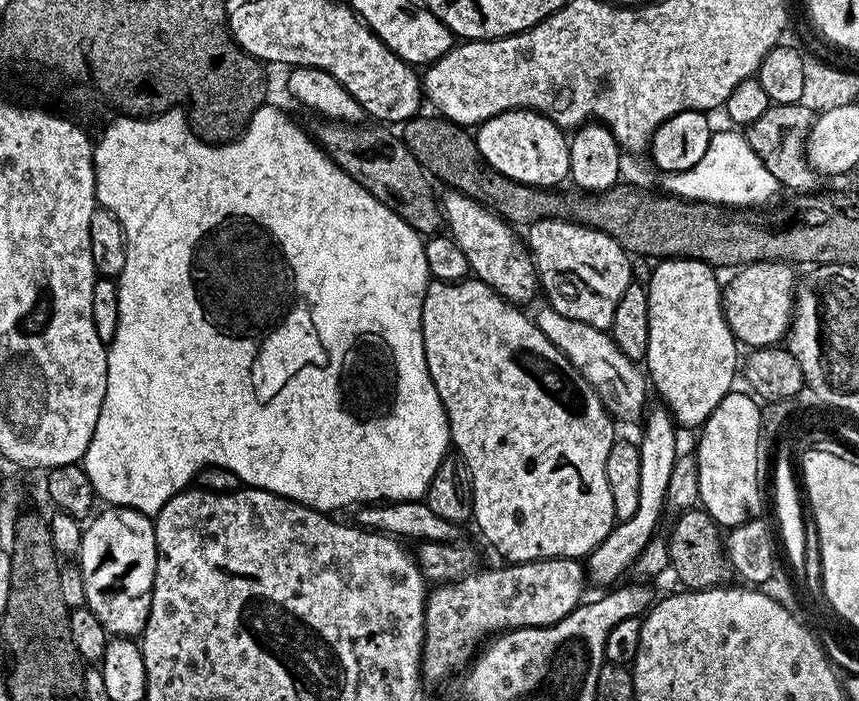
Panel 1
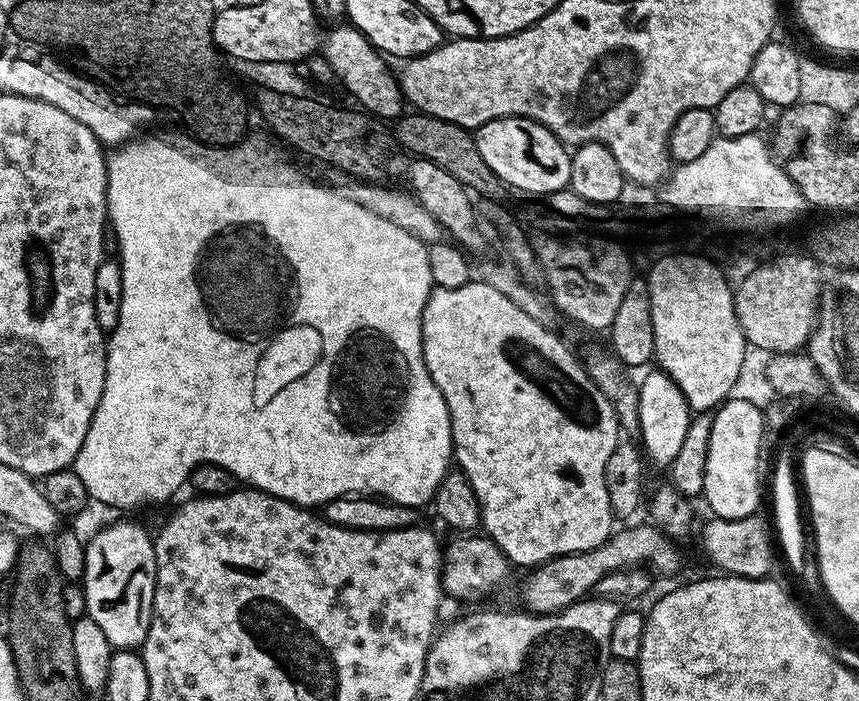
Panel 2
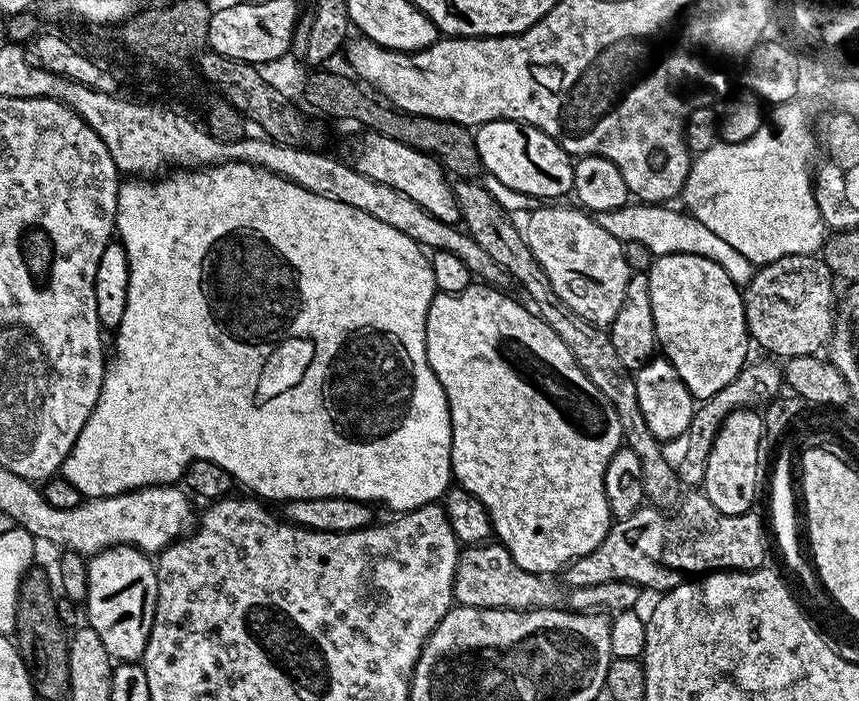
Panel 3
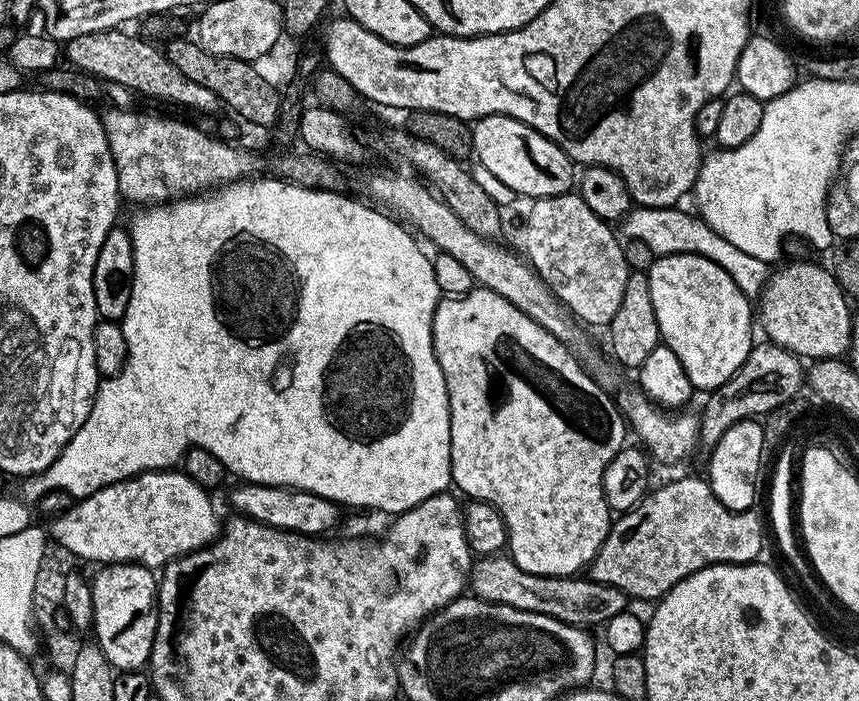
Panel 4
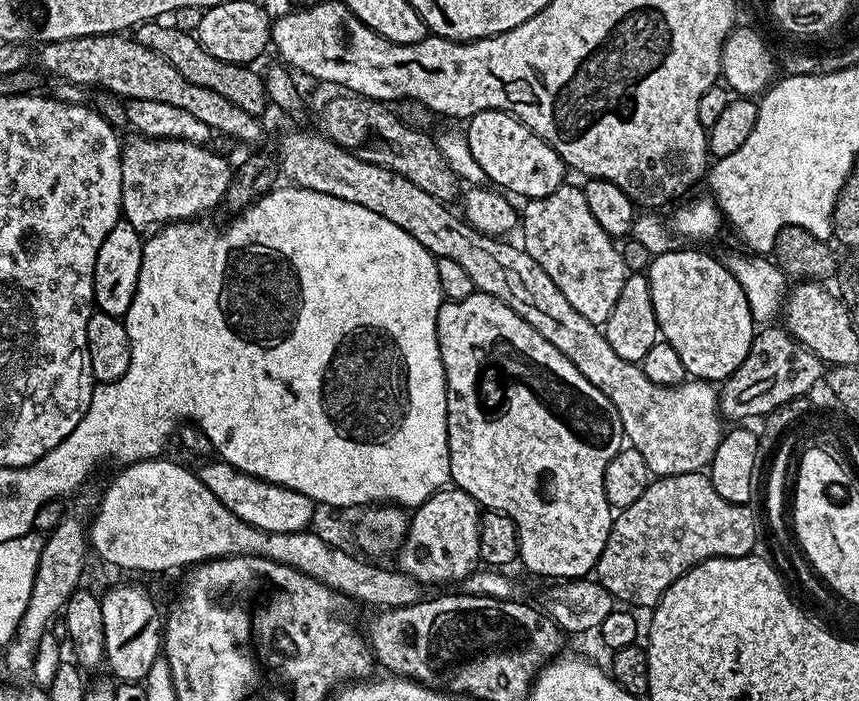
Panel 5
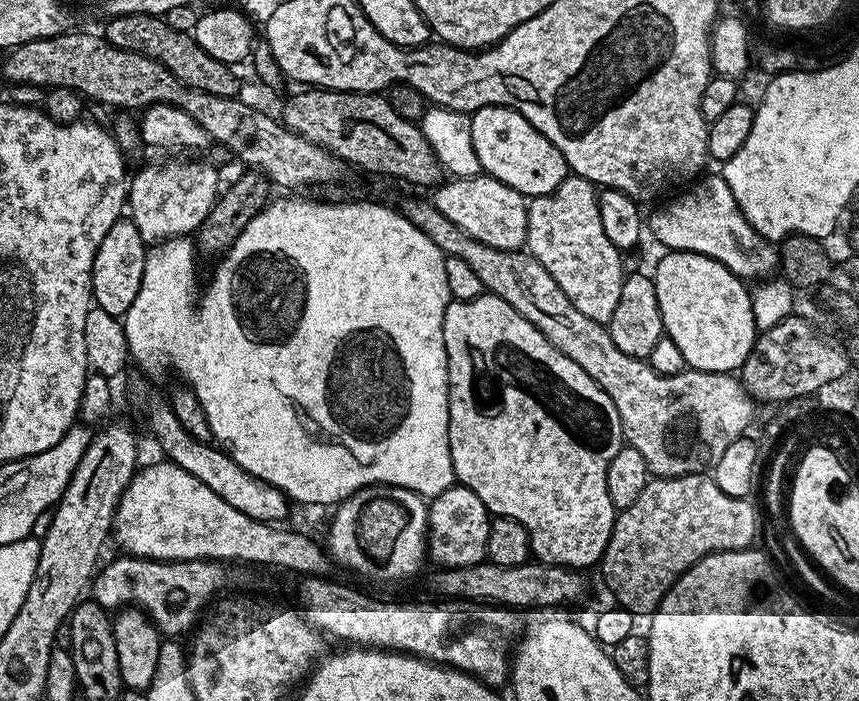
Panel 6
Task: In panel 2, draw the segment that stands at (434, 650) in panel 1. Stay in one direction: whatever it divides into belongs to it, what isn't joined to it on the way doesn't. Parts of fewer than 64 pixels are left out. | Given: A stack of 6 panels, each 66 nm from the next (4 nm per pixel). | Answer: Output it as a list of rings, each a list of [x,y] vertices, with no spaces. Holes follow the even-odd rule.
[[[651,523],[636,524],[633,528],[613,531],[604,543],[589,552],[574,556],[556,556],[546,564],[533,567],[520,588],[523,607],[533,614],[561,612],[576,601],[585,599],[608,572],[623,568],[647,566],[653,573],[676,572],[680,568],[680,552],[677,541],[667,537]]]

